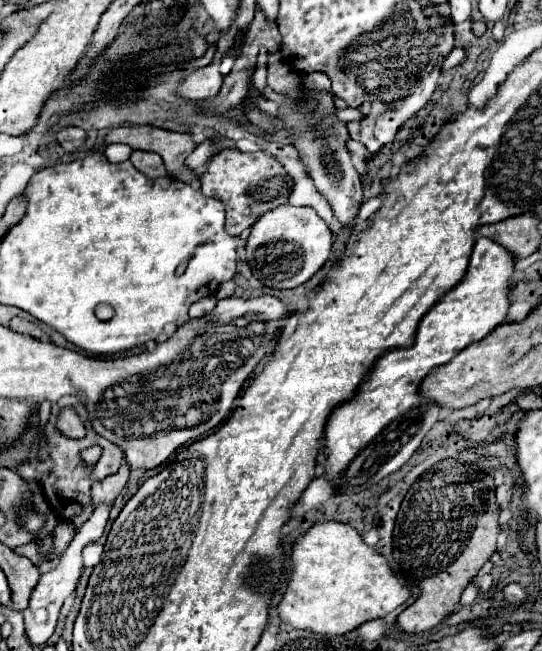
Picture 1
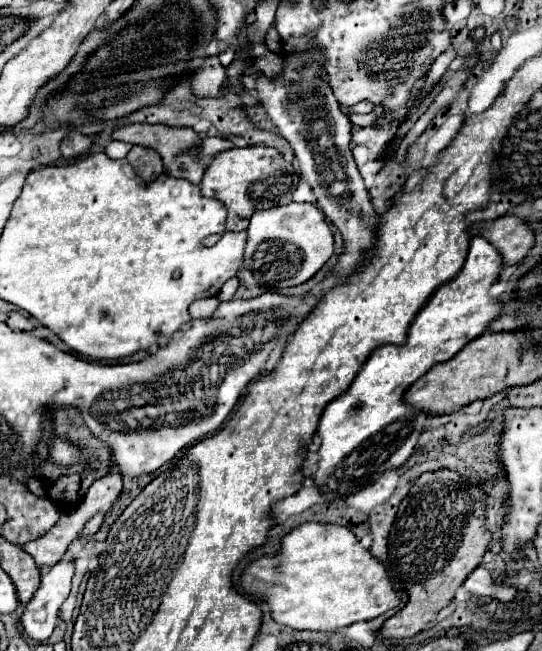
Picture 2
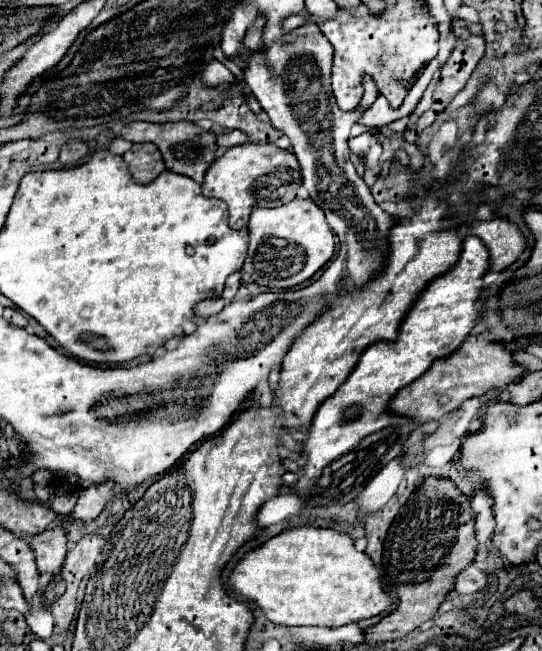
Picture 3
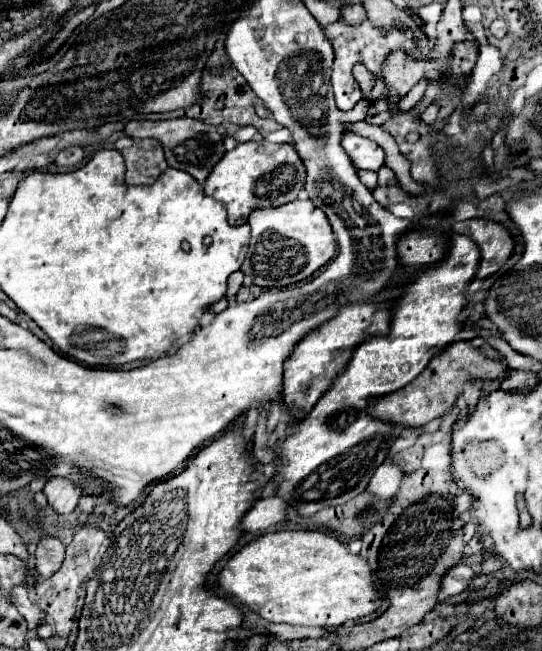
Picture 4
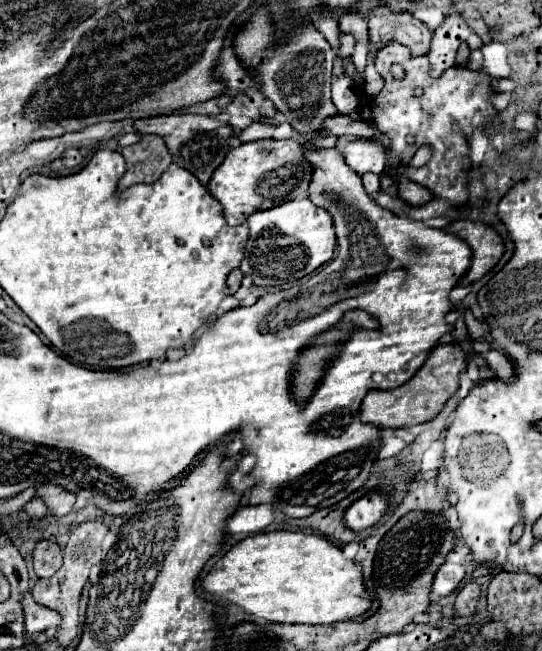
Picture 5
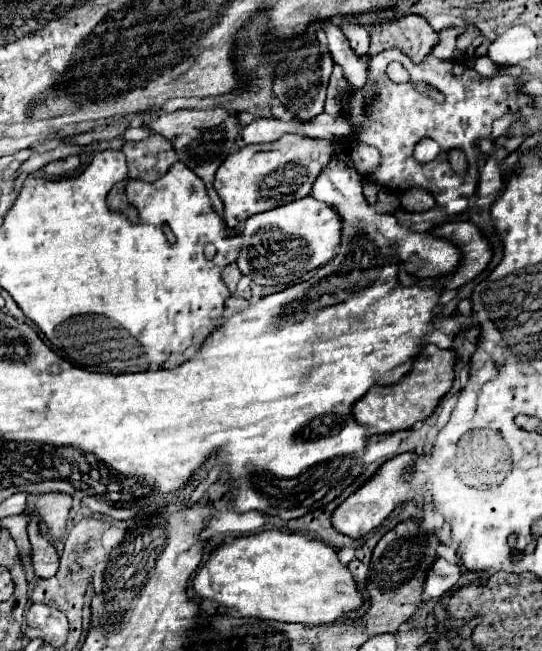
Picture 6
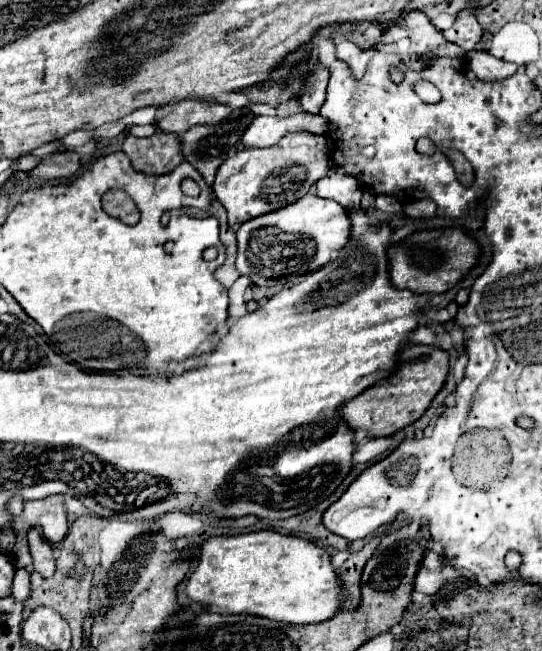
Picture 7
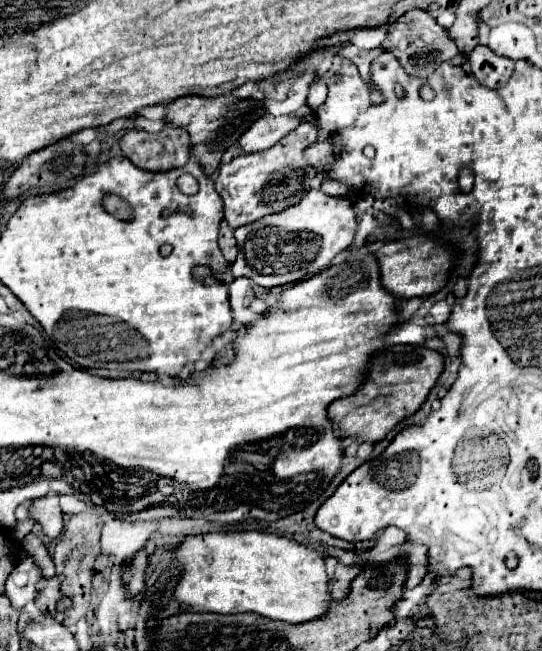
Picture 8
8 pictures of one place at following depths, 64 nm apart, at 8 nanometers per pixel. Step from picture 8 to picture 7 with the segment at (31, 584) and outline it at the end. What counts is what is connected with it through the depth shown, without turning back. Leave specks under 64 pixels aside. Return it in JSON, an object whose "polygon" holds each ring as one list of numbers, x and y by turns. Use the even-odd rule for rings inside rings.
{"polygon":[[18,568,12,580,12,598,16,602,26,602,30,598,30,572,26,568]]}

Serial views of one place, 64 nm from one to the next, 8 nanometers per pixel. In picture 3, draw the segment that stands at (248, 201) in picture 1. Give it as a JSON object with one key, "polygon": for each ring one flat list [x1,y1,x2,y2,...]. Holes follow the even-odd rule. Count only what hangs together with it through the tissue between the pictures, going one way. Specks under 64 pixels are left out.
{"polygon":[[248,142,230,148,212,164,212,168,206,172,206,184,202,184,202,194,224,200,230,210,230,228,238,230,248,224,248,216,254,208,274,208,292,202,300,184,300,164,292,150,282,150,274,144]]}

